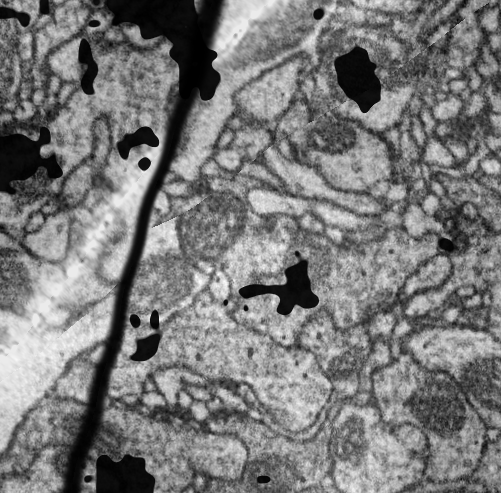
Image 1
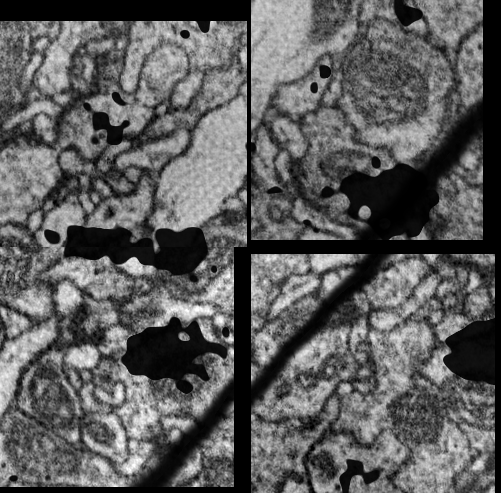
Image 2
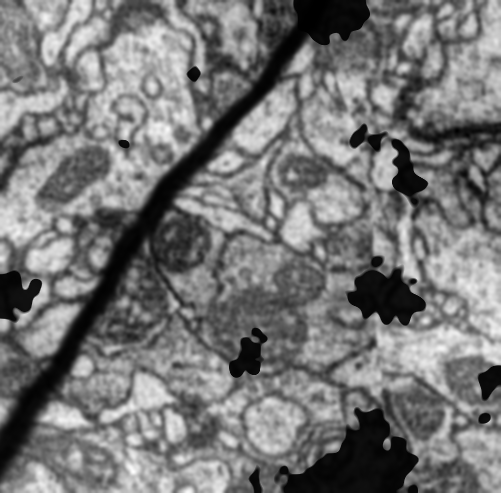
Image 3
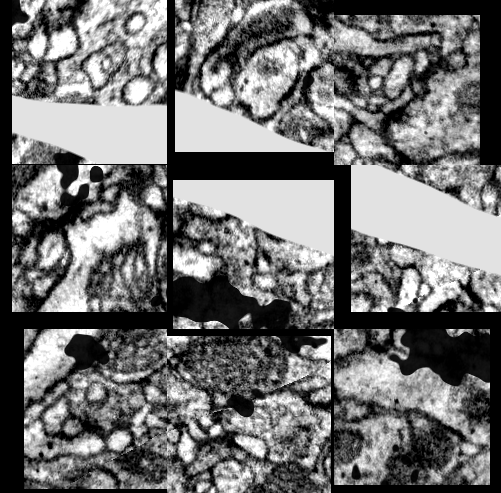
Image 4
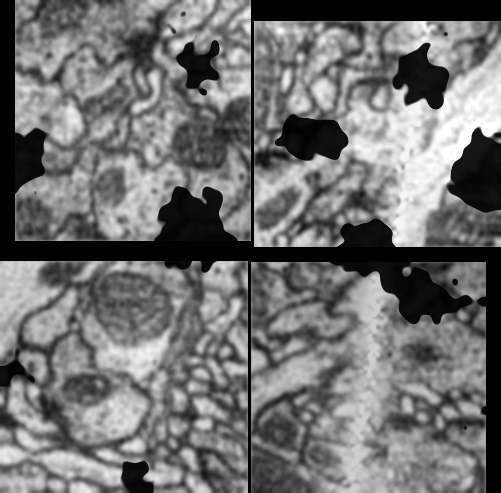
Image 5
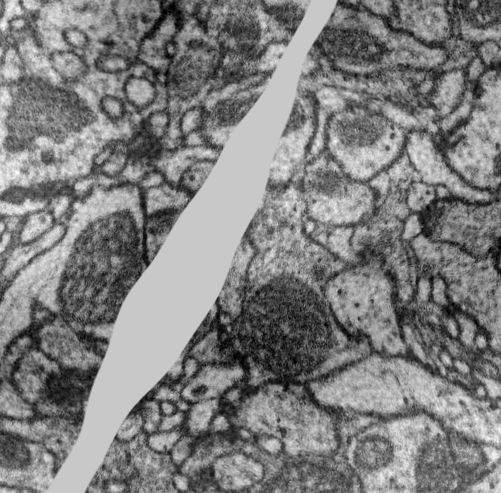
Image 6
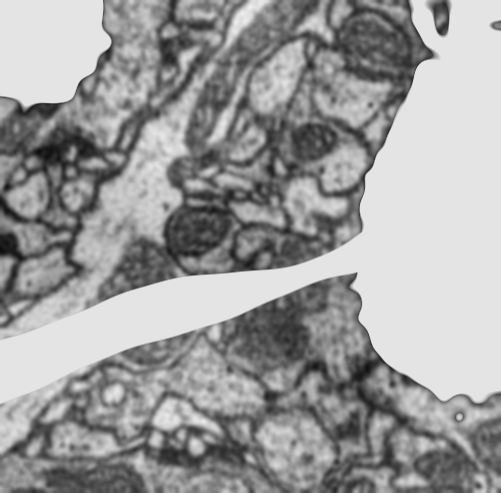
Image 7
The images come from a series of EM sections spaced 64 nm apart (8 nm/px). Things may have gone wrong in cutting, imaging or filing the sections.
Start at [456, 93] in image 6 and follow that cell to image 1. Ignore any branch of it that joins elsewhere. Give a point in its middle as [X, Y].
[464, 51]

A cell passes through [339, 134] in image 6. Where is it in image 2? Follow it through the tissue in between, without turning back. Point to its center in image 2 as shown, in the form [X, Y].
[395, 84]

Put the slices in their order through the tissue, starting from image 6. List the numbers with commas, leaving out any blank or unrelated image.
6, 4, 3, 7, 1, 5, 2

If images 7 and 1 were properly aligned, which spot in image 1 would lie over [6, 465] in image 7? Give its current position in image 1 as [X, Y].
[33, 414]

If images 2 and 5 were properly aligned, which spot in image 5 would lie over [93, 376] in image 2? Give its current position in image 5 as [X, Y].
[328, 409]

